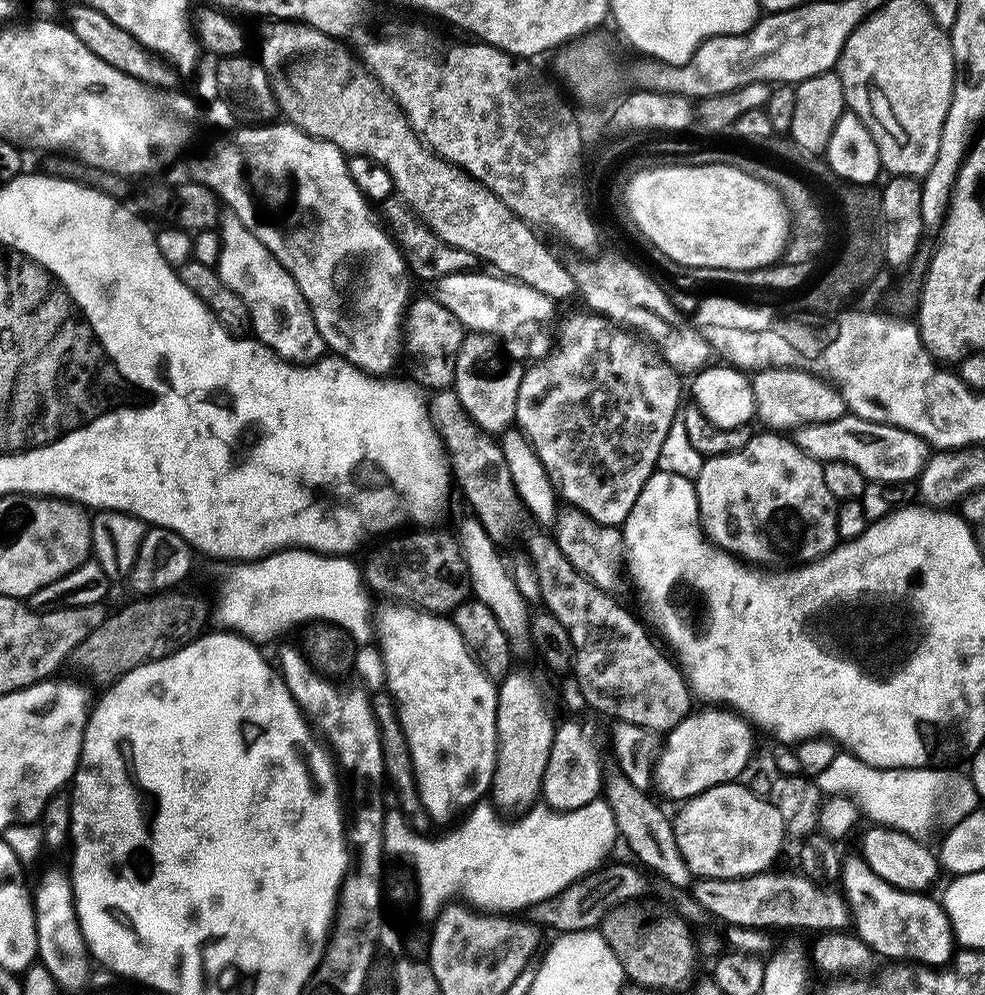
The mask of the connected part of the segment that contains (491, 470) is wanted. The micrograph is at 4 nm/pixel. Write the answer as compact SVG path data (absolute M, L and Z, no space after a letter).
M440 390L433 396L436 397L430 400L431 418L443 440L455 483L460 483L465 498L472 503L472 512L476 515L473 517L494 541L516 540L525 531L524 536L530 525L528 509L520 500L518 490L514 490L514 478L510 478L499 439L491 432L484 432L473 422L454 390Z

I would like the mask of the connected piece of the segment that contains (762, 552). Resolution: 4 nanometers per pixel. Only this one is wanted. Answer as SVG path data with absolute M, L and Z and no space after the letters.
M760 430L750 438L750 442L746 442L746 446L742 446L742 450L738 450L734 454L726 454L725 456L709 456L703 461L704 464L700 468L700 473L694 476L696 486L696 497L698 498L698 506L700 507L700 527L703 528L704 534L716 536L716 540L720 540L721 544L727 544L730 548L736 548L736 551L747 552L750 556L764 557L771 559L774 555L794 554L796 556L813 556L818 552L832 551L838 543L836 535L836 527L838 526L838 518L836 517L836 509L838 501L834 498L834 494L830 494L830 489L826 487L826 478L824 477L824 464L815 460L810 454L806 454L797 446L795 439L786 437L776 430Z

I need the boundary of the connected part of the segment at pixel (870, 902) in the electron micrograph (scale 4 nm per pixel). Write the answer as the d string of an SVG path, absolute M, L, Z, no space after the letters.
M860 854L843 857L838 884L847 903L850 924L855 935L859 936L863 944L875 955L877 952L880 956L889 956L888 960L892 962L919 962L924 966L944 966L953 959L952 924L948 921L948 916L944 913L944 905L939 899L931 900L931 895L923 892L907 892L890 886L890 882L878 878L878 874L870 870L870 866Z

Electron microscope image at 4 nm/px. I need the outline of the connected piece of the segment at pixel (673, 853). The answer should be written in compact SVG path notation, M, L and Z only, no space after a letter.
M619 770L605 771L602 776L602 799L608 803L614 814L616 830L622 844L625 844L645 869L657 872L668 884L676 888L687 889L693 883L692 871L686 866L682 854L678 850L678 842L674 838L672 820L647 795L645 789L634 786L626 774Z

